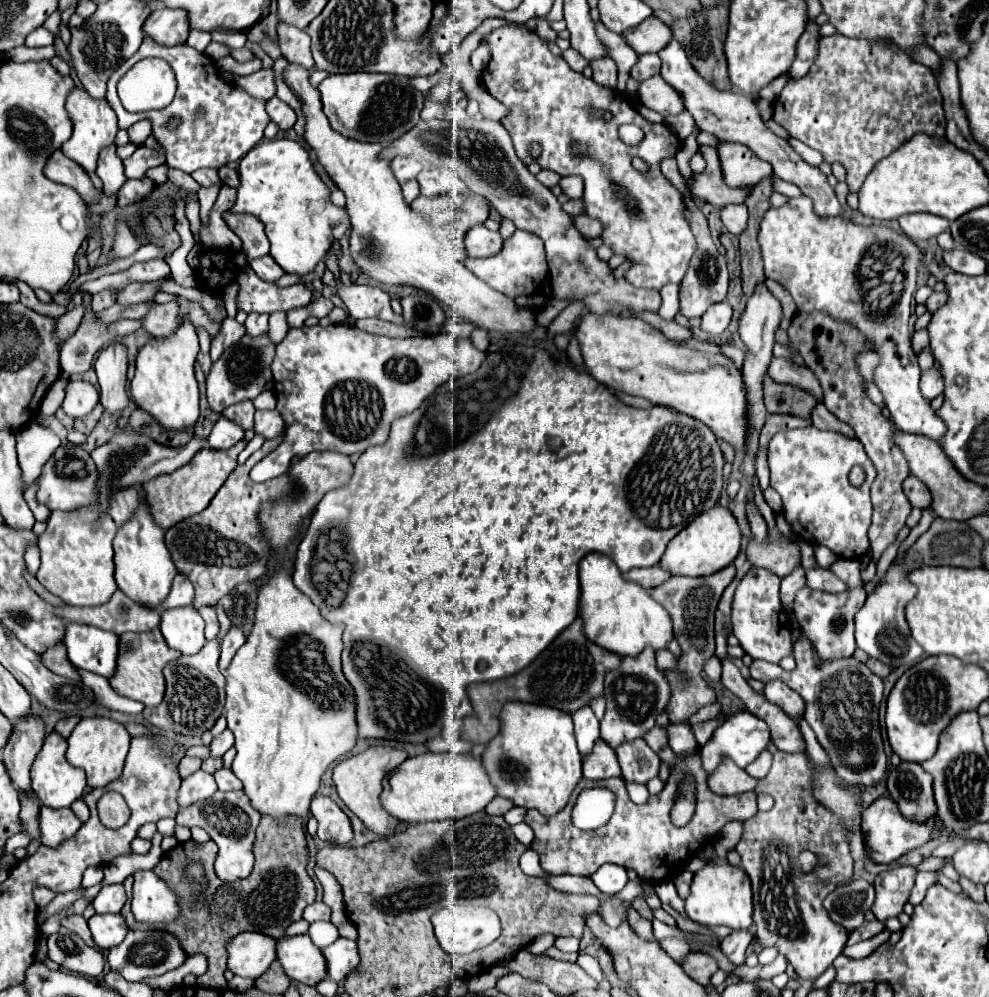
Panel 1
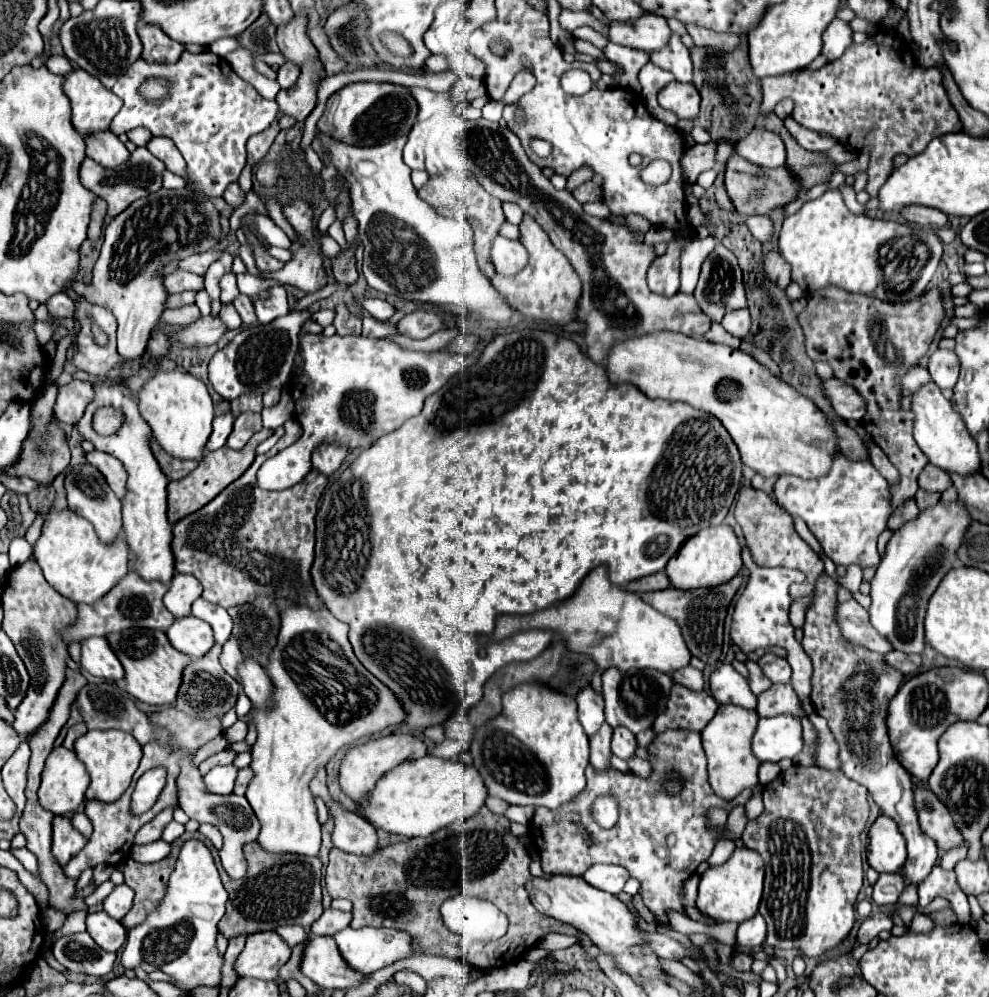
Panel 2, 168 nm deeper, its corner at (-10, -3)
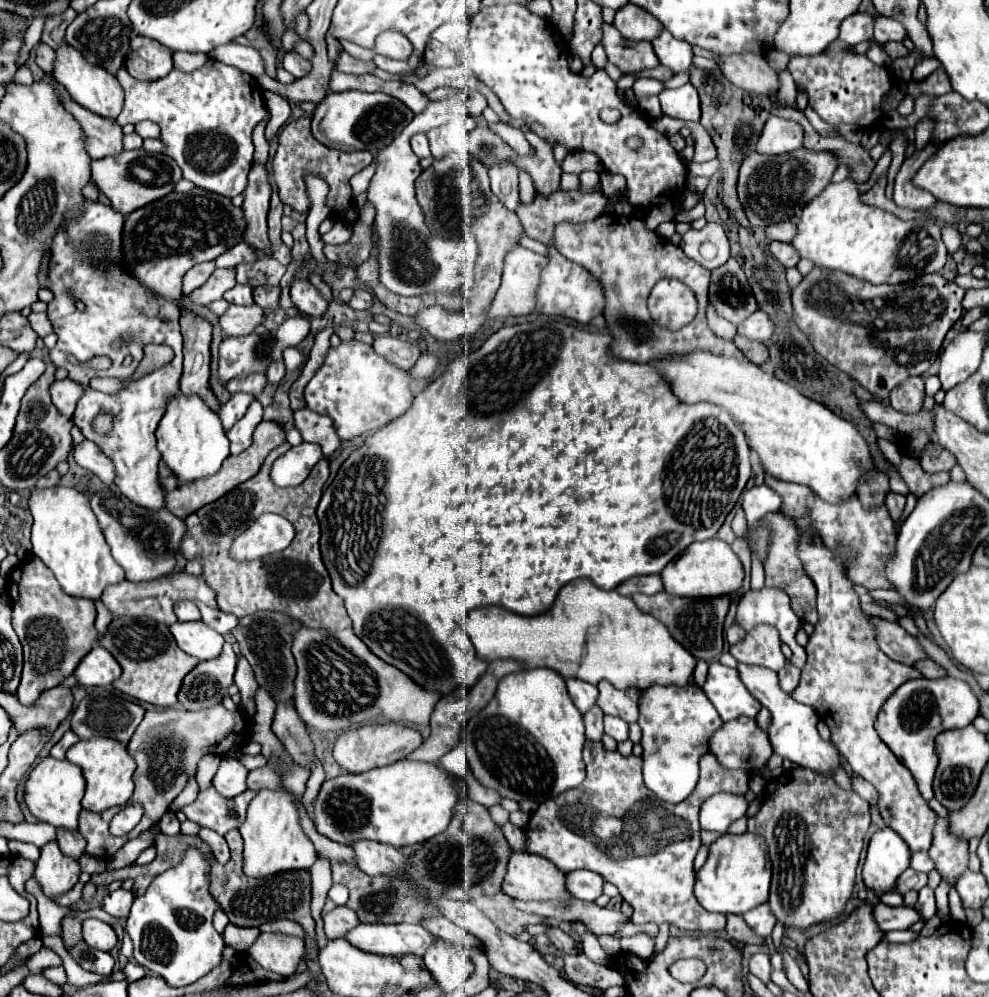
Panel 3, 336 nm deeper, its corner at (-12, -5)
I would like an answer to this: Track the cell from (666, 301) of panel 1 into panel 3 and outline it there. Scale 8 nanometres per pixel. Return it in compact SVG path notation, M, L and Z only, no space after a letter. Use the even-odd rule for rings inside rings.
M706 223L700 231L686 231L680 241L680 247L690 259L708 269L716 269L730 259L728 237L720 223Z

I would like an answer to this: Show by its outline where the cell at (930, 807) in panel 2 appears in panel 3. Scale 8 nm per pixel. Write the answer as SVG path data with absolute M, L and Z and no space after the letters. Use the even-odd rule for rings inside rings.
M940 819L934 829L928 857L934 861L934 869L940 873L942 881L954 887L960 875L968 869L968 841L952 837L948 833L948 821Z

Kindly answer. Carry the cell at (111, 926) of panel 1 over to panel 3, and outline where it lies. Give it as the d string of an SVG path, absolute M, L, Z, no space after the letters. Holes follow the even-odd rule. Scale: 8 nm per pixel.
M86 919L82 923L82 935L90 947L100 949L100 951L112 951L118 943L114 929L108 923L98 921L98 919Z

